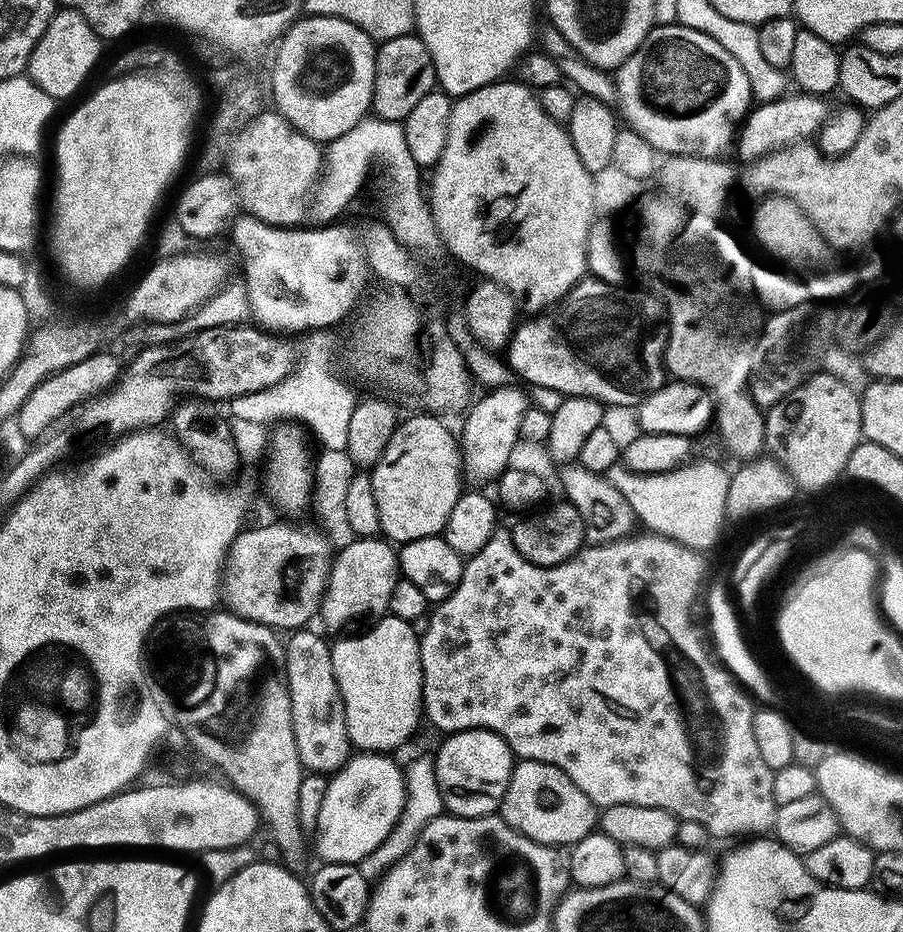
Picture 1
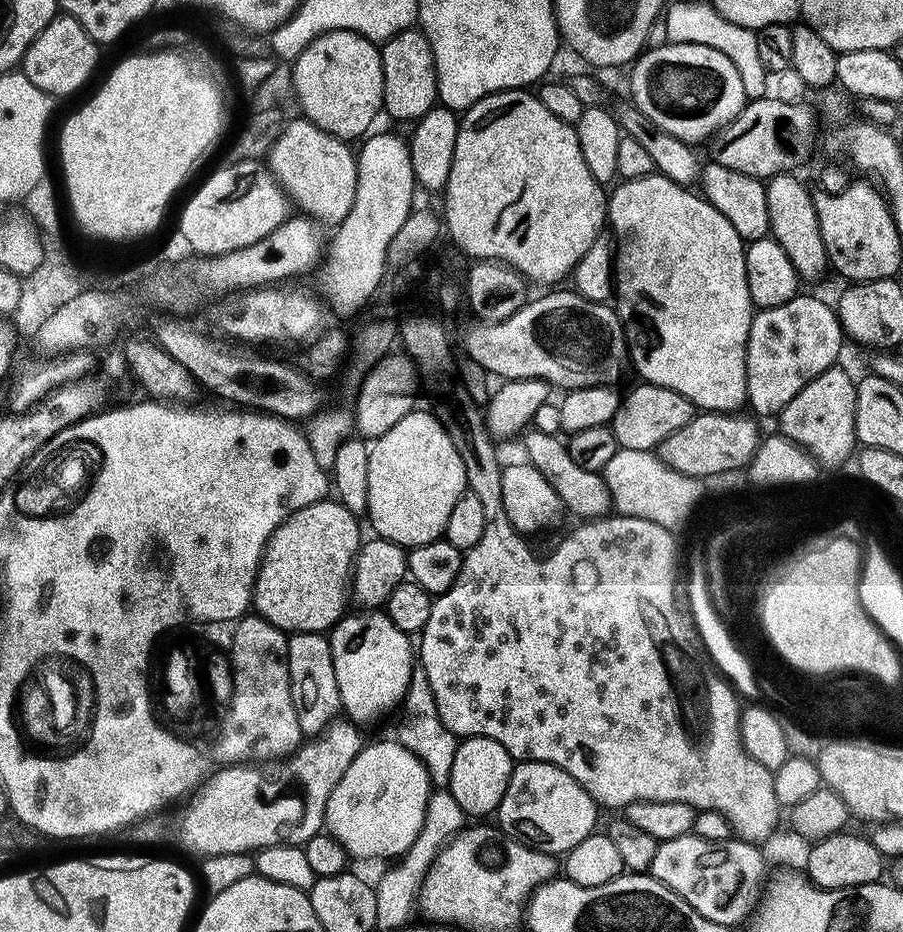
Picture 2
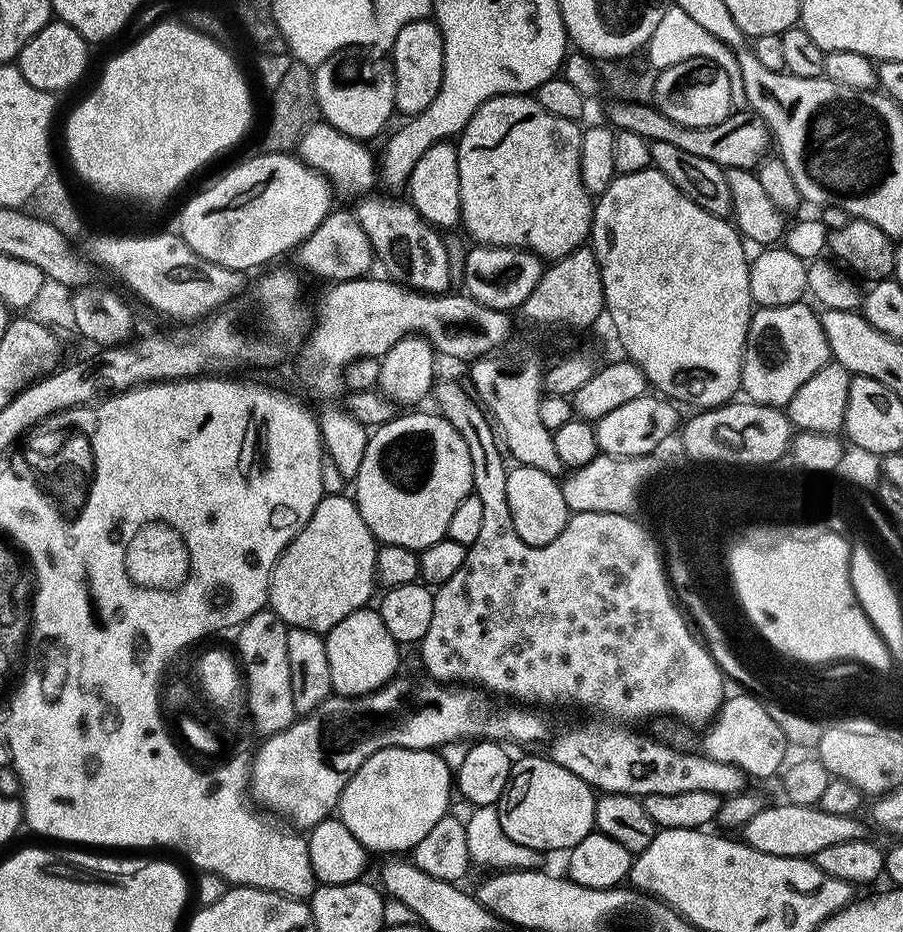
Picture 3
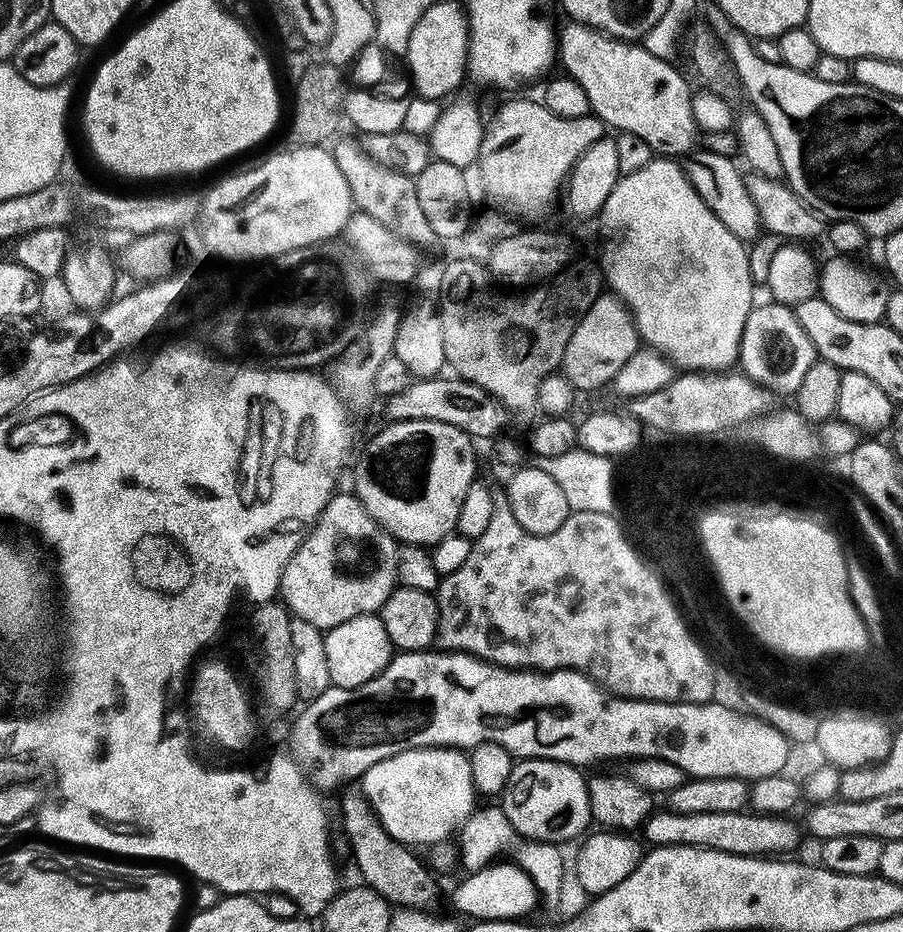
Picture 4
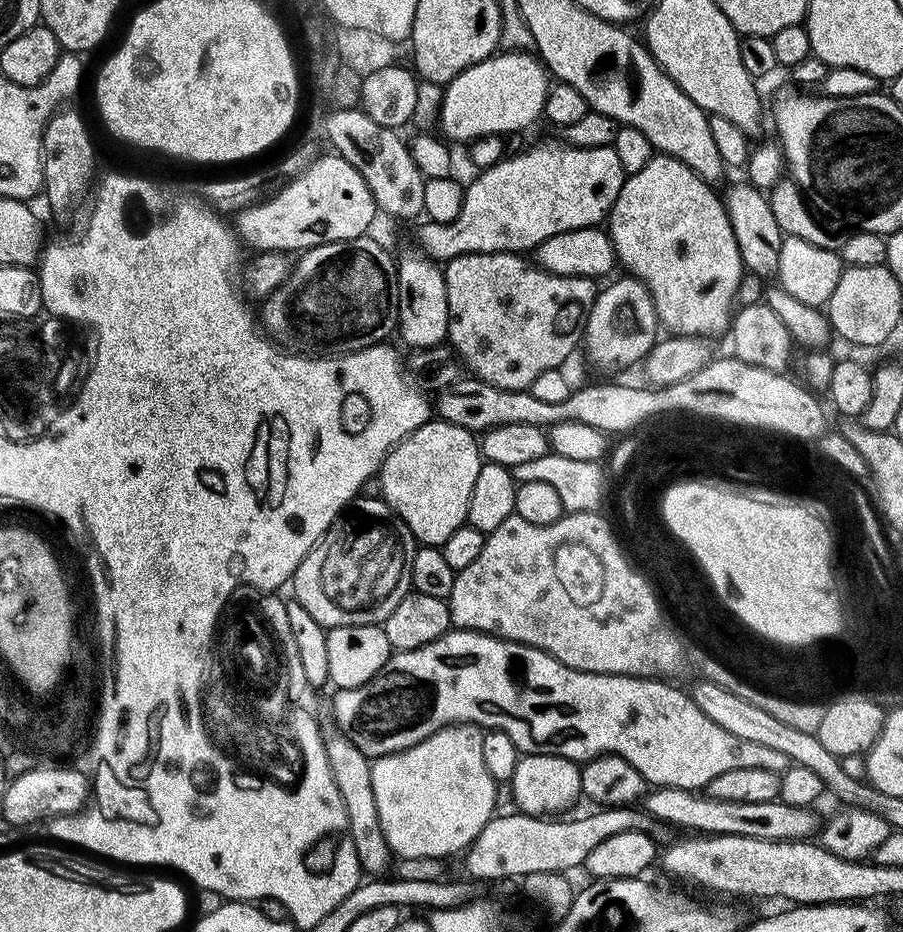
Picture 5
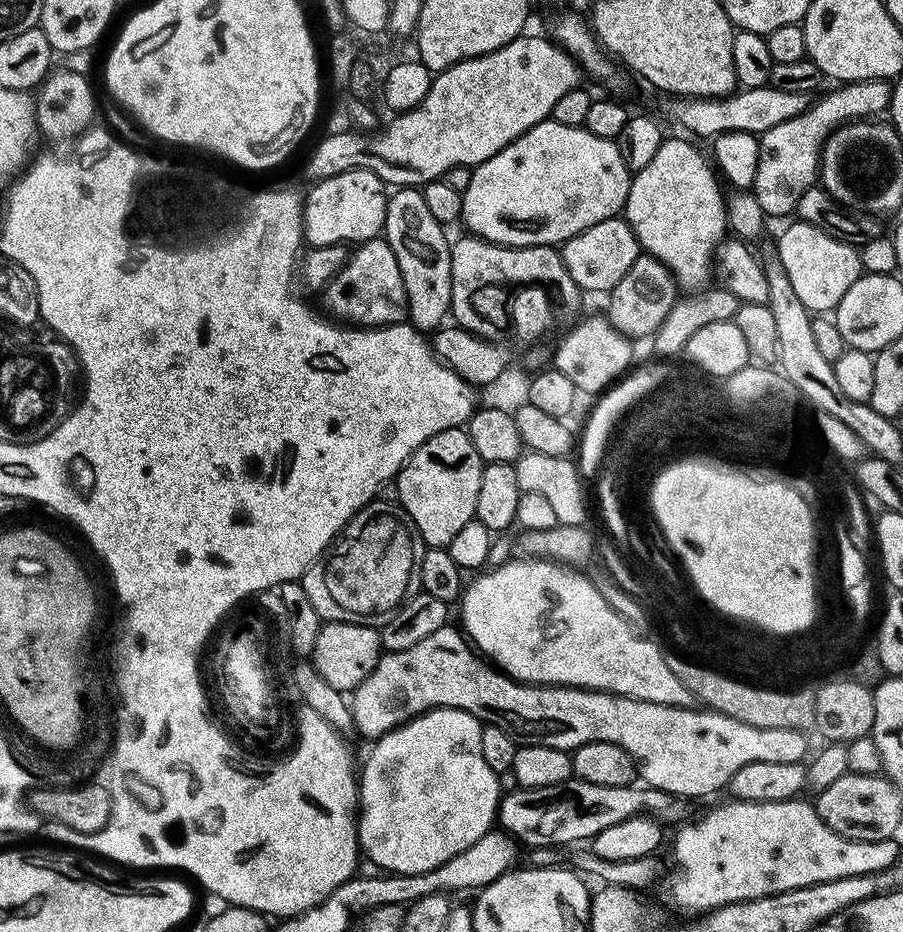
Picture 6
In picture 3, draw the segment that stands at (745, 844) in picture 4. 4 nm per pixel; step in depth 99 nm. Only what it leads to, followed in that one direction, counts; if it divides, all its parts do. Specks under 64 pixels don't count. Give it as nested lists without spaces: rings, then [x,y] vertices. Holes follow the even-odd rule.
[[[769,803],[744,824],[743,843],[750,845],[754,850],[762,850],[762,854],[815,858],[818,850],[826,850],[826,846],[834,846],[837,842],[865,839],[864,824],[856,816],[826,814],[826,810],[822,810],[819,806],[781,803]]]

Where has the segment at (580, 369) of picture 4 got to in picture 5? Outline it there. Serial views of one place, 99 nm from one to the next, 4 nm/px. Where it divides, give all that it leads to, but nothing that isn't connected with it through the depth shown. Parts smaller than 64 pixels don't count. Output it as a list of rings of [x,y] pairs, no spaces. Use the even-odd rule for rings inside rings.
[[[621,275],[621,280],[608,284],[599,289],[596,294],[596,301],[588,315],[588,321],[584,327],[582,337],[583,351],[588,351],[588,356],[600,368],[628,368],[631,364],[639,365],[644,357],[648,355],[653,346],[656,345],[658,333],[662,325],[656,317],[656,307],[652,301],[652,295],[648,287],[635,276]]]

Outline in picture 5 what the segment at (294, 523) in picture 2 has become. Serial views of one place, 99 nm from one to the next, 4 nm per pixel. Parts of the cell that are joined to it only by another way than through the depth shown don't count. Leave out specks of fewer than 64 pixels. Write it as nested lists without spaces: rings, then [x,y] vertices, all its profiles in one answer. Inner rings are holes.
[[[361,494],[336,517],[326,534],[302,558],[290,581],[291,595],[327,630],[338,626],[383,625],[412,588],[410,569],[417,545],[394,509],[379,495]]]

